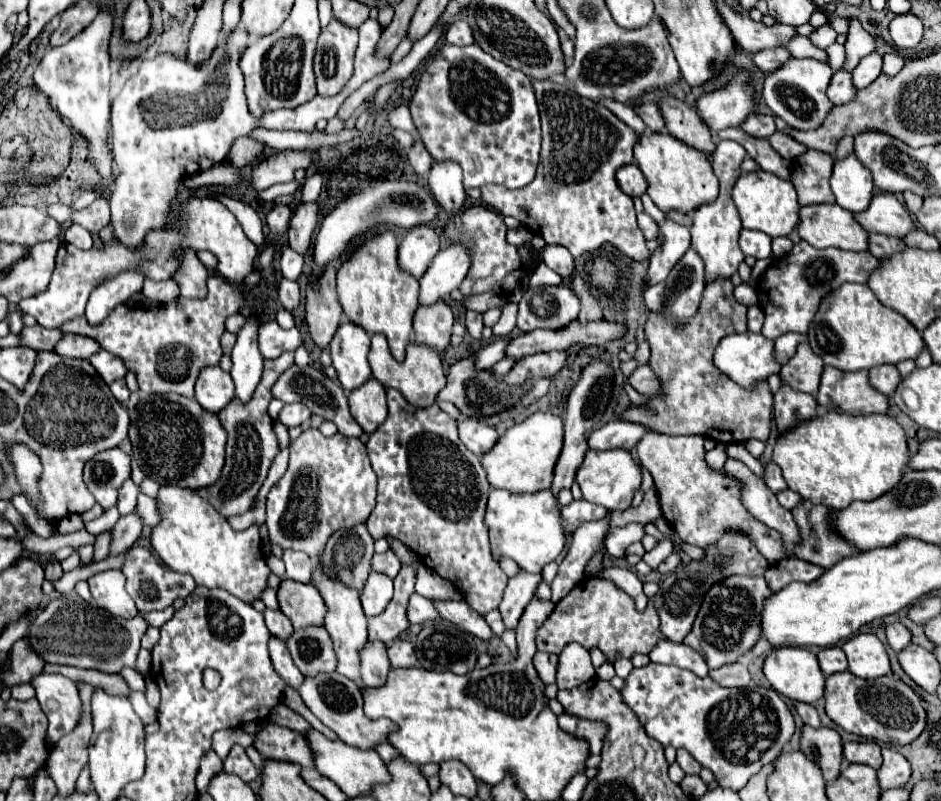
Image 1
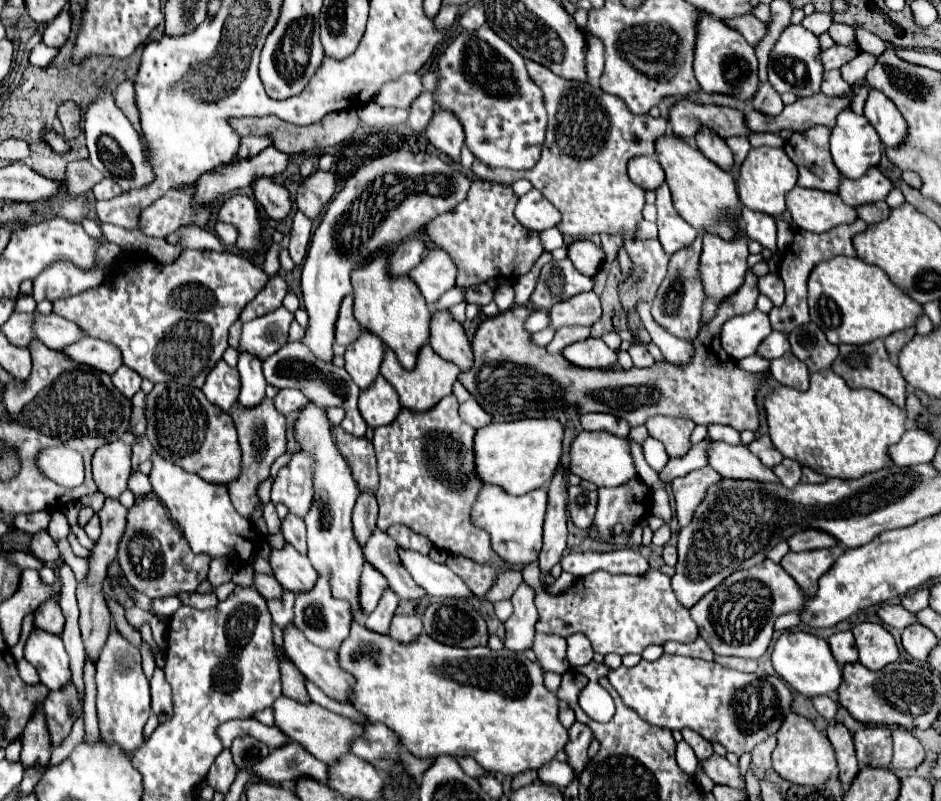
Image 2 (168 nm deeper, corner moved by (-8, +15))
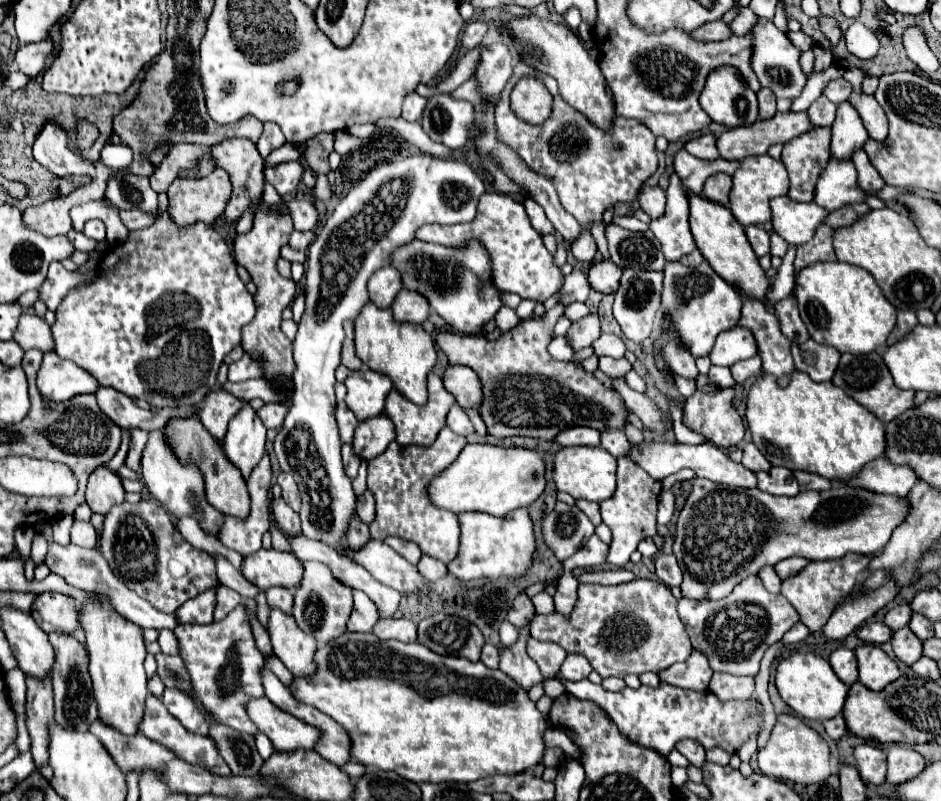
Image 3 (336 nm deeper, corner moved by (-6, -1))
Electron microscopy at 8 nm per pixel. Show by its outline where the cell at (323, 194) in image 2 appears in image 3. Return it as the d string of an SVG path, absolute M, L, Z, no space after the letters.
M318 174L316 186L314 186L312 194L314 194L314 202L326 202L326 200L332 198L332 188L330 188L330 184L328 184L326 174Z

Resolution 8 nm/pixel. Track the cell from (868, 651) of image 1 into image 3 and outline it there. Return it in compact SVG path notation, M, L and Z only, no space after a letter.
M862 644L856 648L860 682L870 690L882 690L886 684L900 678L896 662L876 644Z

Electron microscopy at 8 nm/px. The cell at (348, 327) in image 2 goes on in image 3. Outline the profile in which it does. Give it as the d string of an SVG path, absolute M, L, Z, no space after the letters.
M350 320L344 322L344 332L346 332L346 338L344 338L344 346L342 346L342 364L350 370L360 370L362 360L354 352L354 332L352 332L352 322Z

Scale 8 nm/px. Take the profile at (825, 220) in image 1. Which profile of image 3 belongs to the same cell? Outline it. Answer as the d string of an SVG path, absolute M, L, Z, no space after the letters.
M788 196L772 200L772 224L774 230L792 246L806 244L814 238L818 226L824 224L828 212L814 202L802 204Z

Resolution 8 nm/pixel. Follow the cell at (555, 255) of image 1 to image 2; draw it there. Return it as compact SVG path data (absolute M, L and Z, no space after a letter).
M576 240L568 246L568 258L574 262L574 266L586 274L586 276L596 276L606 254L600 244L594 240Z

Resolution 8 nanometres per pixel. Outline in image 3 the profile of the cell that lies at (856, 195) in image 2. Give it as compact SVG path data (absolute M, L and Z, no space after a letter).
M830 160L828 168L820 174L814 202L828 212L834 212L844 208L846 204L864 202L866 196L868 194L858 186L858 174L854 164L836 164L836 160Z

